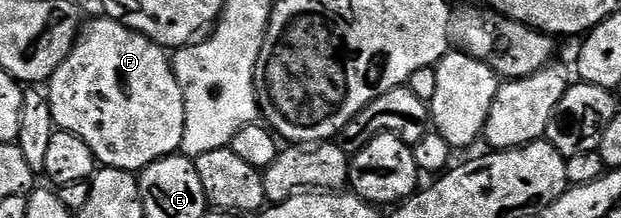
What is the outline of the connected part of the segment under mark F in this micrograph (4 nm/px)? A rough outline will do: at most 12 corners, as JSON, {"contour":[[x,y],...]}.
{"contour":[[106,17],[46,84],[58,130],[138,173],[183,146],[168,52]]}

